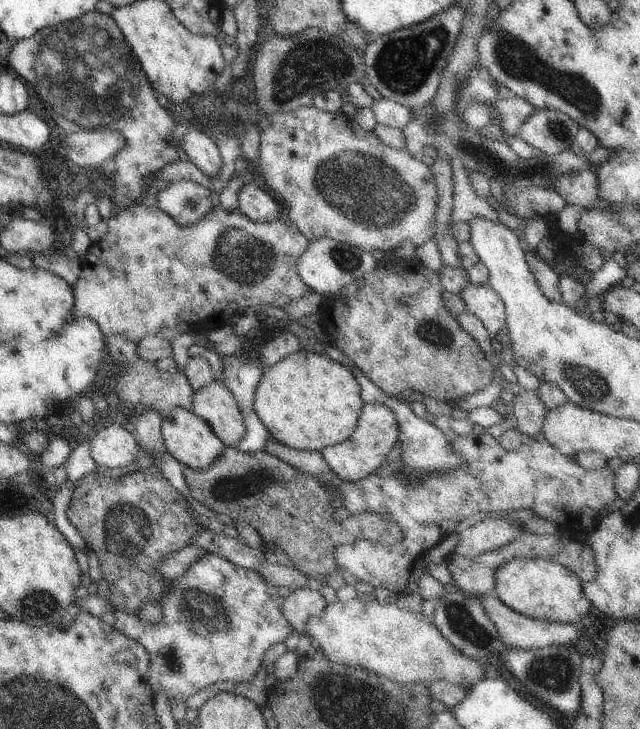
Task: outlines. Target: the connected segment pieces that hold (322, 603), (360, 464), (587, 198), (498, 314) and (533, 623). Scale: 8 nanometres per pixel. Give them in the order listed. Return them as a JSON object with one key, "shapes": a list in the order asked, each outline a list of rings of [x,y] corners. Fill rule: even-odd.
{"shapes":[[[[308,586],[291,591],[284,599],[281,606],[282,614],[292,624],[294,631],[299,632],[306,626],[308,618],[320,616],[327,606],[326,599],[320,591],[312,590]]],[[[380,402],[364,403],[352,436],[344,442],[324,448],[321,454],[333,472],[343,481],[355,483],[362,481],[367,476],[376,475],[378,468],[386,462],[388,454],[399,441],[399,434],[396,414],[386,404],[380,404]]],[[[572,170],[560,176],[548,190],[558,192],[566,202],[580,209],[592,207],[599,199],[597,174],[592,170]]],[[[468,282],[460,296],[466,302],[468,310],[480,319],[493,339],[498,332],[507,330],[504,302],[489,284],[478,286]]],[[[495,594],[484,595],[479,598],[484,606],[486,616],[492,620],[496,626],[498,638],[504,646],[511,648],[522,648],[522,650],[532,650],[532,648],[542,648],[542,646],[552,646],[552,644],[578,644],[580,638],[584,638],[584,632],[580,625],[553,623],[545,620],[530,618],[521,615],[519,612],[508,608]]]]}

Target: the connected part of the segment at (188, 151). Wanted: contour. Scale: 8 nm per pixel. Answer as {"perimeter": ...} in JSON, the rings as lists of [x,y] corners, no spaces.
{"perimeter":[[[190,127],[180,140],[180,146],[187,159],[195,164],[206,176],[218,176],[222,170],[222,156],[216,143],[208,134]]]}

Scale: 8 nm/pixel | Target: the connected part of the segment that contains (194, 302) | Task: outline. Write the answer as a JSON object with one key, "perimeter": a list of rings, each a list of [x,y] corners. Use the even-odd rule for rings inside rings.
{"perimeter":[[[136,205],[132,206],[132,208],[128,208],[128,210],[120,210],[120,208],[114,206],[112,216],[110,216],[110,220],[108,220],[107,224],[108,229],[106,234],[96,242],[92,242],[83,256],[86,262],[83,263],[80,278],[78,278],[76,284],[73,285],[75,304],[74,316],[72,316],[72,318],[88,317],[94,319],[94,322],[100,326],[104,339],[120,335],[124,336],[124,338],[128,338],[128,340],[132,342],[138,343],[145,336],[152,335],[171,342],[176,340],[179,336],[182,336],[182,334],[188,334],[188,332],[196,332],[196,330],[202,329],[209,329],[211,331],[213,329],[222,329],[228,326],[230,318],[240,313],[244,308],[254,307],[260,311],[262,306],[271,306],[282,310],[288,302],[298,300],[311,292],[297,271],[299,258],[306,252],[311,242],[300,230],[293,224],[288,224],[283,218],[276,220],[276,222],[269,223],[252,222],[252,220],[244,216],[240,210],[234,209],[232,211],[225,211],[221,205],[218,205],[214,206],[214,208],[197,223],[182,228],[182,226],[178,226],[178,224],[172,220],[172,217],[168,216],[163,210],[159,208],[152,209],[144,205]]]}

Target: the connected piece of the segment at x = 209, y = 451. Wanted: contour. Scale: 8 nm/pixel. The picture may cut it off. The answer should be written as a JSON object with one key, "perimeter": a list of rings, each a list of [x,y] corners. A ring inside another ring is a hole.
{"perimeter":[[[173,408],[162,423],[161,433],[167,452],[185,468],[206,469],[225,450],[225,444],[215,435],[208,422],[186,408]]]}

